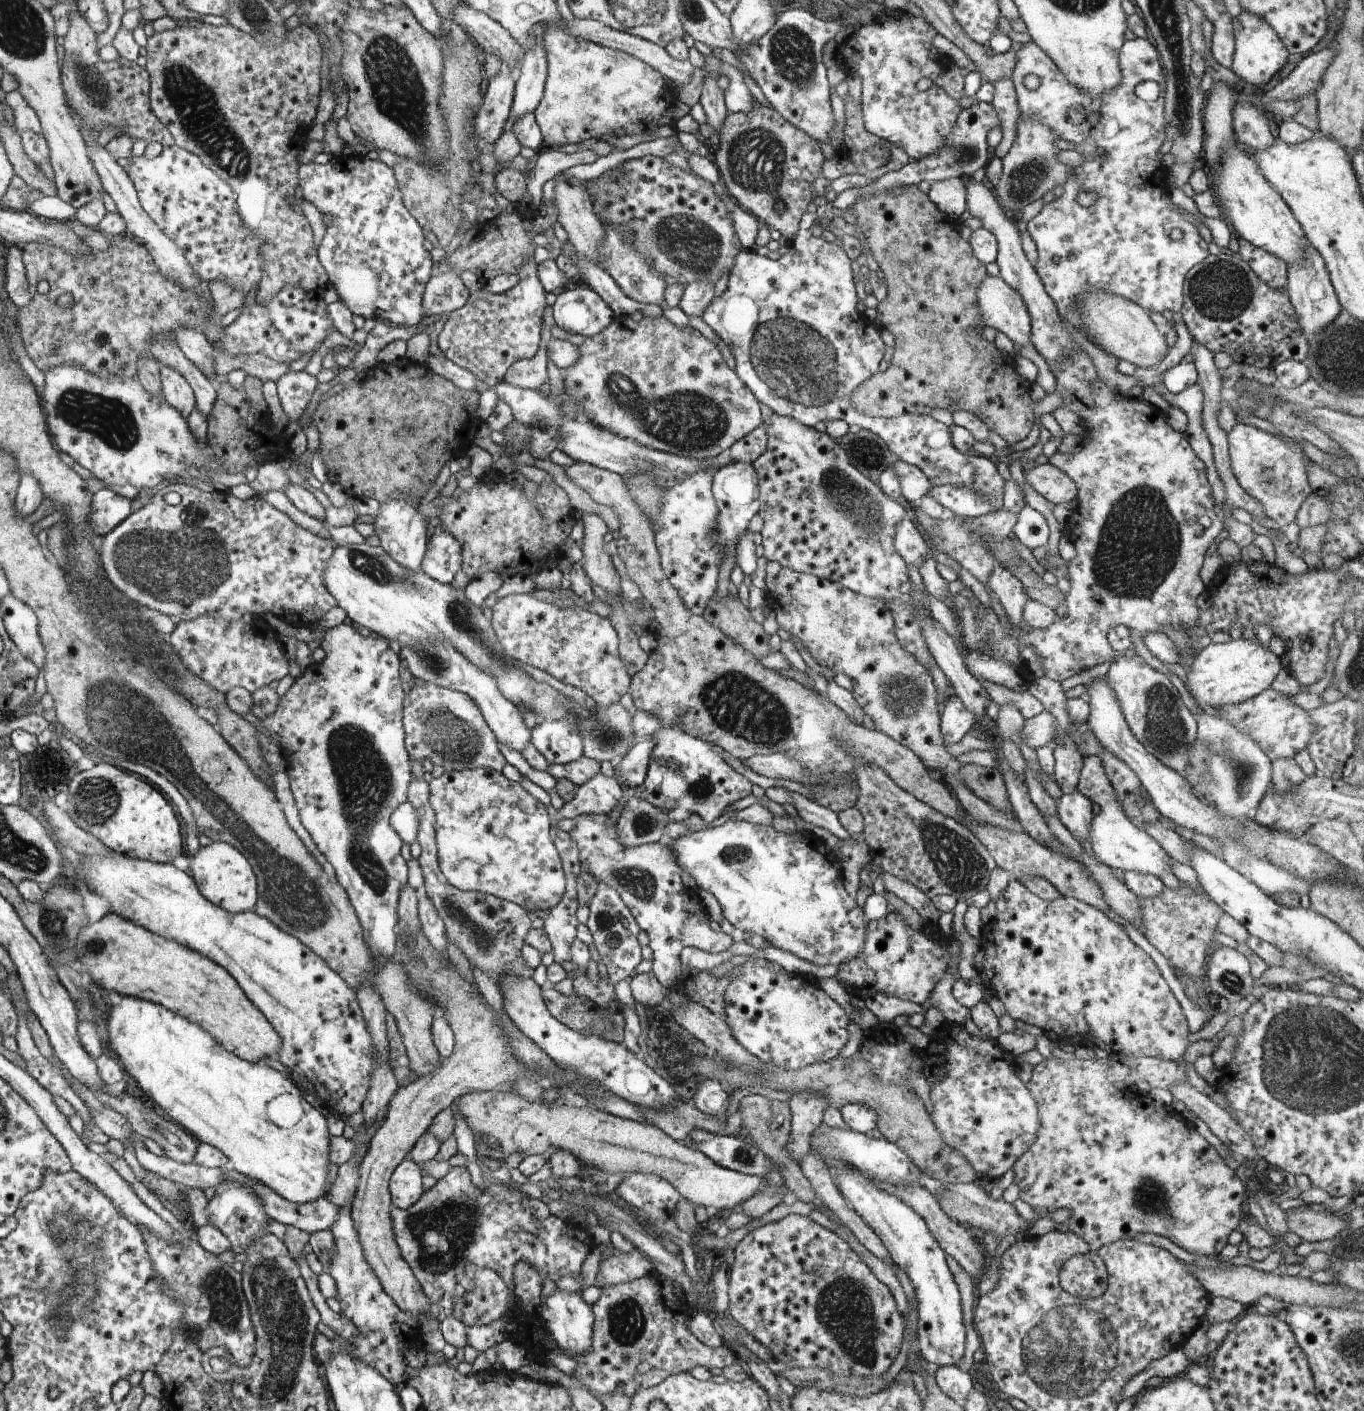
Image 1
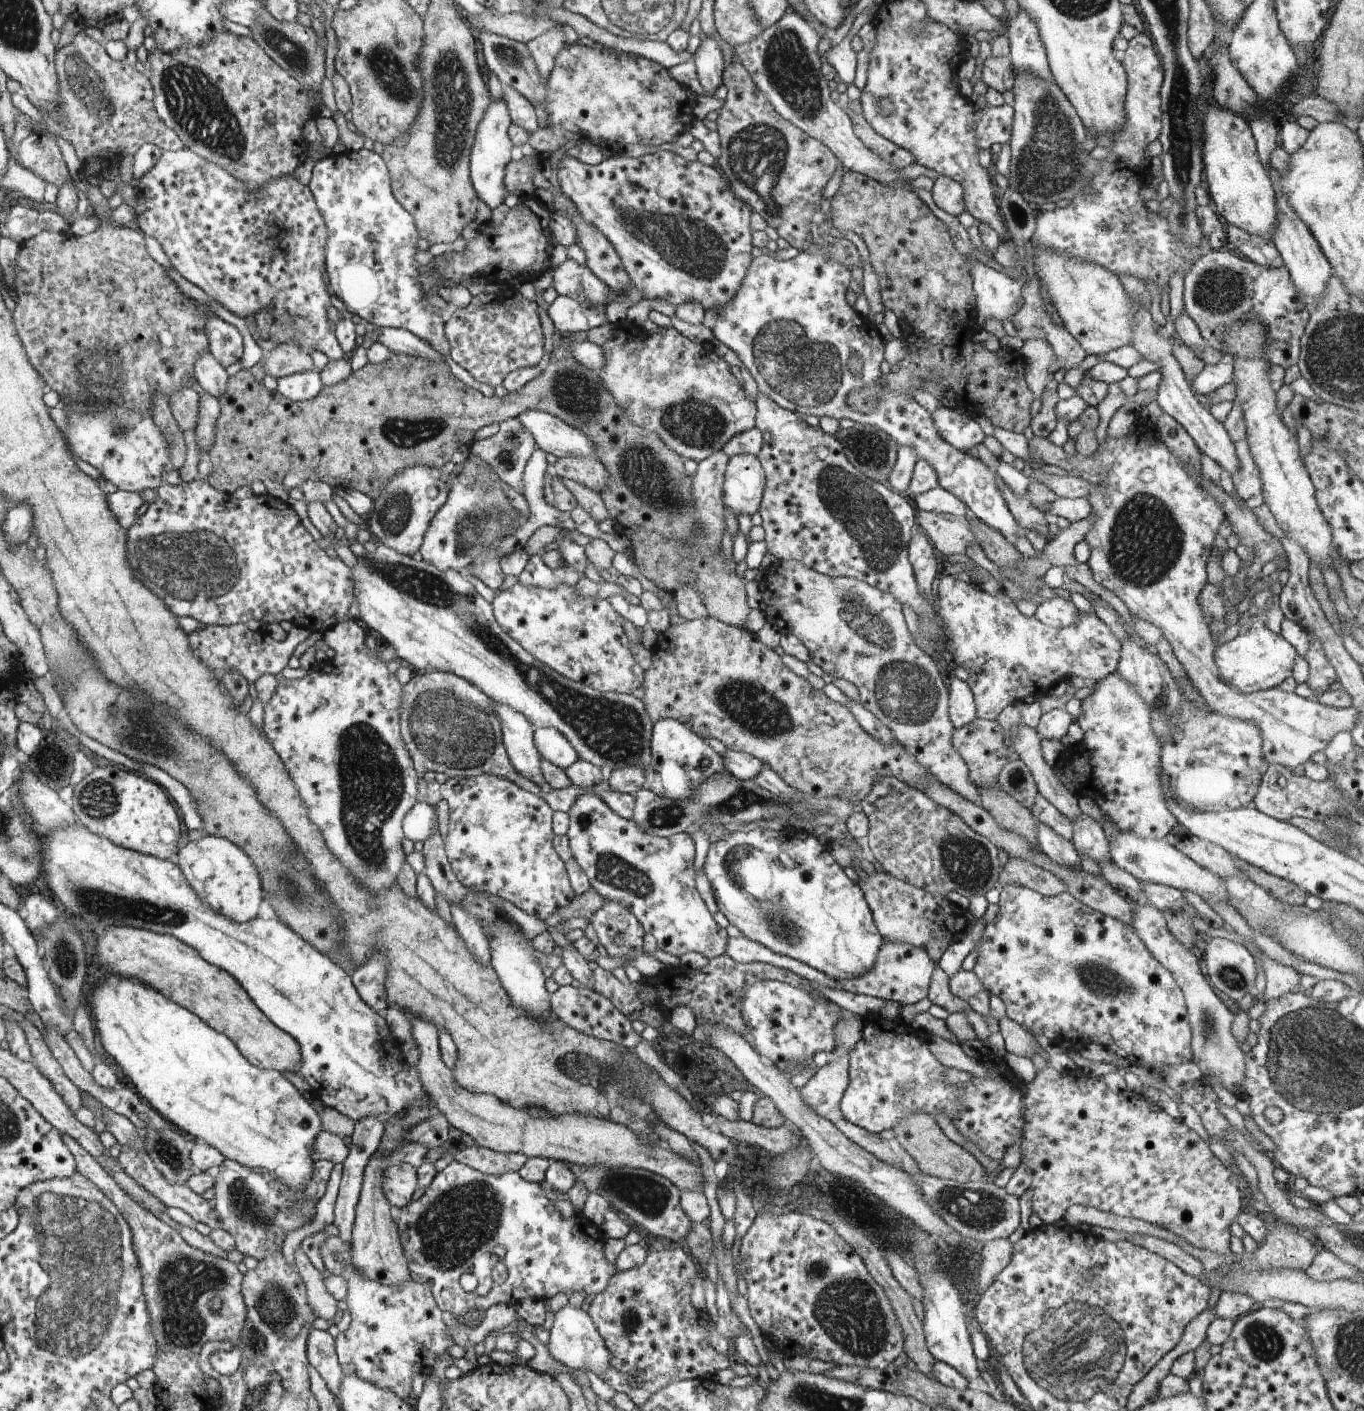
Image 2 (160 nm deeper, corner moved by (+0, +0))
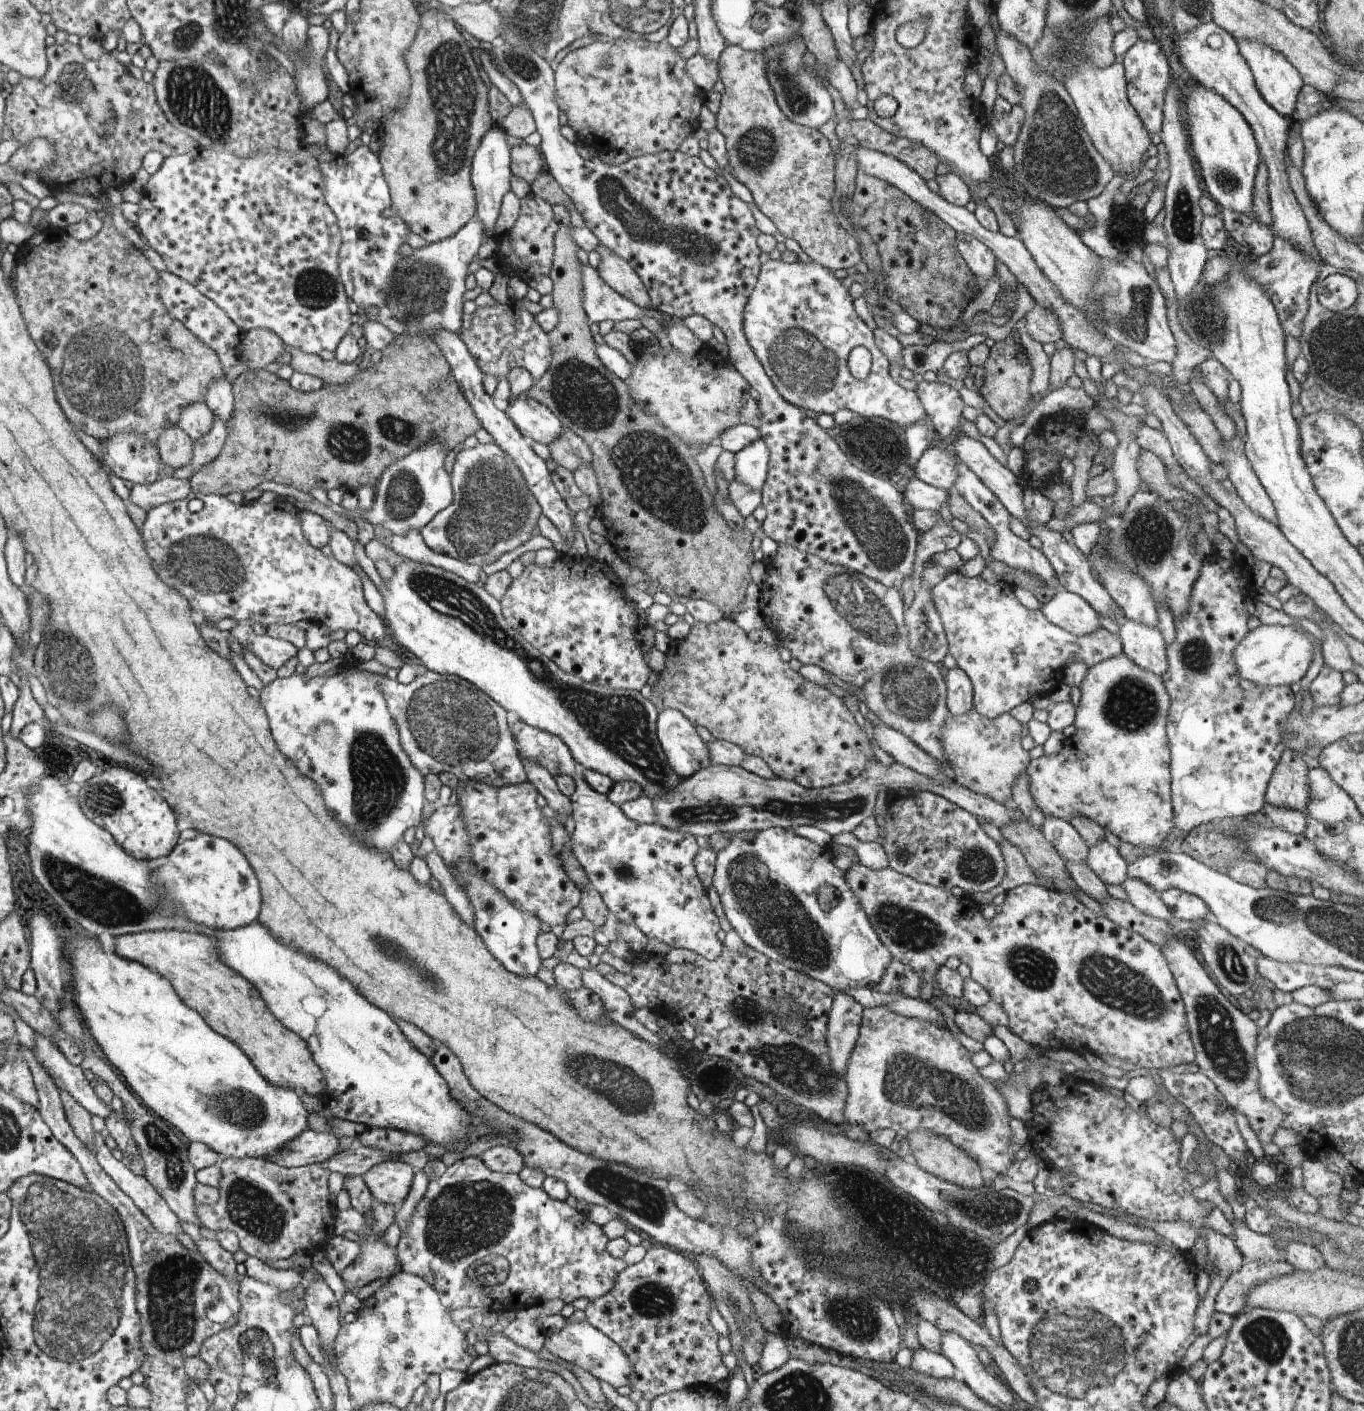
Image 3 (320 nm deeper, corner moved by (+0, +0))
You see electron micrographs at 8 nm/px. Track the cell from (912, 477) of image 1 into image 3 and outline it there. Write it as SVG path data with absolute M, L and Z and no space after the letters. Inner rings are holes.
M927 448L912 474L930 486L952 491L959 472L956 472L956 460L954 456L950 456L950 452L940 448Z

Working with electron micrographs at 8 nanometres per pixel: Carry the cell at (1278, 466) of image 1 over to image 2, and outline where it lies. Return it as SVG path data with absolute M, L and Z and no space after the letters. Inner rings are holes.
M1247 438L1234 442L1234 448L1238 456L1238 472L1231 475L1235 491L1250 509L1260 509L1264 505L1262 478L1252 458Z

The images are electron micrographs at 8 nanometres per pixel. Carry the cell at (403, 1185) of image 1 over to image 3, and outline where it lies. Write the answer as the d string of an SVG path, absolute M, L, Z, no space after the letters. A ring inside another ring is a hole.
M388 1161L370 1168L362 1178L373 1199L383 1204L401 1204L407 1198L414 1179L410 1164Z

